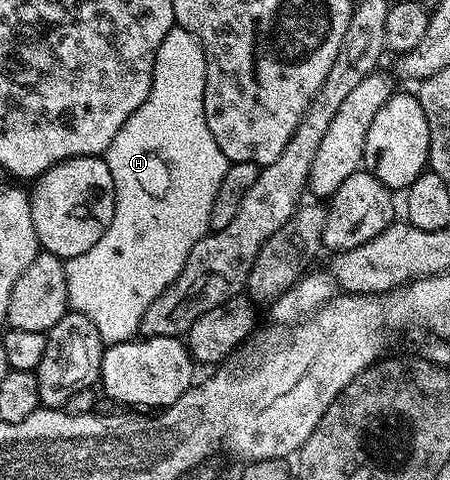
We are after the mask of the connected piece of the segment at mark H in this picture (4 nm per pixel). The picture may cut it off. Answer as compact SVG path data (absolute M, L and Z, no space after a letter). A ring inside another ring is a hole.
M174 27L163 39L155 55L151 91L140 107L123 123L119 135L111 139L103 156L115 183L115 211L107 231L99 243L83 255L65 261L67 295L72 312L87 315L95 323L106 346L134 340L141 326L143 315L155 299L183 271L190 251L210 232L211 203L215 191L223 183L230 161L219 151L219 143L207 127L203 111L205 90L205 56L197 37L187 30Z

